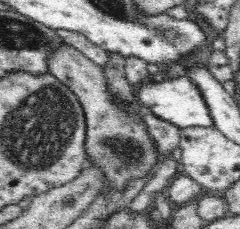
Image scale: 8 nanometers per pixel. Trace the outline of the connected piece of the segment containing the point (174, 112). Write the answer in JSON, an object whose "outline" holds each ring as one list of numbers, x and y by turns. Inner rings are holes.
{"outline":[[187,76,173,78,172,80,150,79,136,88,137,98,143,106,147,106,151,113,161,117,167,122,172,122,184,129,187,127,213,127,214,120,211,111,207,107,207,102,203,98,197,85]]}

